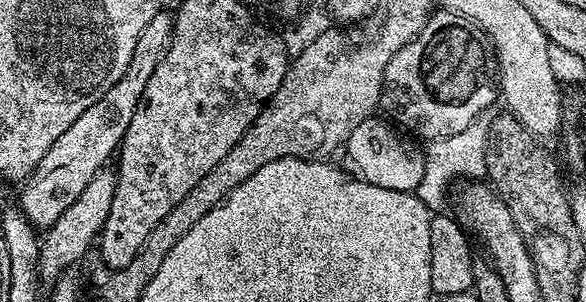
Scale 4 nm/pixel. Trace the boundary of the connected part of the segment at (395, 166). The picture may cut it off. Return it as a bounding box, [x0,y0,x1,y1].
[344,115,426,193]

